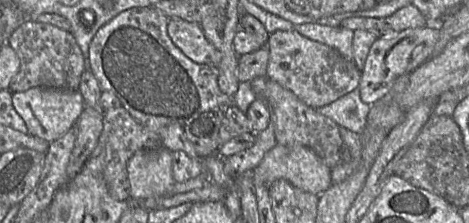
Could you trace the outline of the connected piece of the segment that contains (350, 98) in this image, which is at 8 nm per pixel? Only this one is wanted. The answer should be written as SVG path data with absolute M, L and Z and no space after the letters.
M356 88L331 104L317 108L316 111L331 118L340 127L344 127L356 133L354 137L358 141L359 152L362 158L363 145L361 134L366 129L367 115L370 109L371 105L361 100L360 90Z

